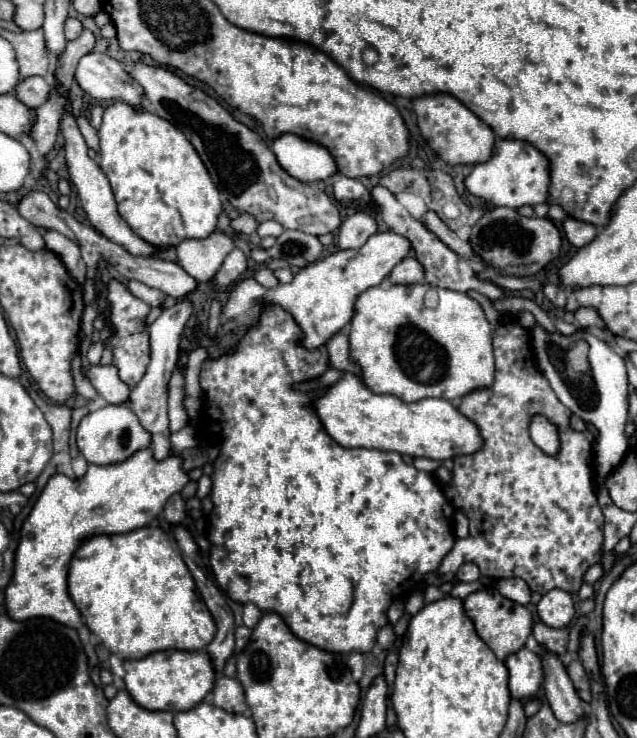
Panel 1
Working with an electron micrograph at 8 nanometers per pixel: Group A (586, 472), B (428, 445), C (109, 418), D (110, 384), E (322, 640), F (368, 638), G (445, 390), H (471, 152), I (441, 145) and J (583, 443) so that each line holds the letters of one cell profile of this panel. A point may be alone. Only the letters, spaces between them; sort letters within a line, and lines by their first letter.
A J
B
C
D
E F
G
H I

